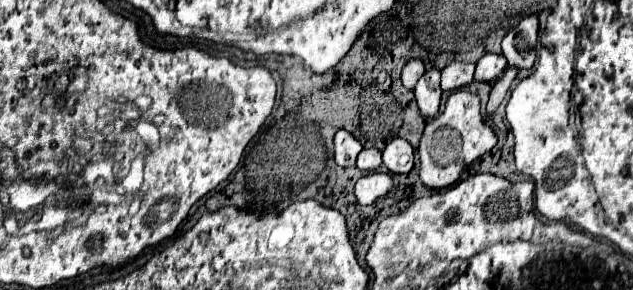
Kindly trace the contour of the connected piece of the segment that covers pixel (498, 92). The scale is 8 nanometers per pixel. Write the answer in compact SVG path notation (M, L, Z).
M508 66L508 68L504 70L504 74L498 78L498 82L494 84L494 88L492 88L492 92L490 92L490 100L488 100L488 106L486 106L488 114L492 114L492 112L498 108L498 104L504 100L504 96L506 96L506 92L510 90L516 74L518 74L518 68L516 68L516 66Z

